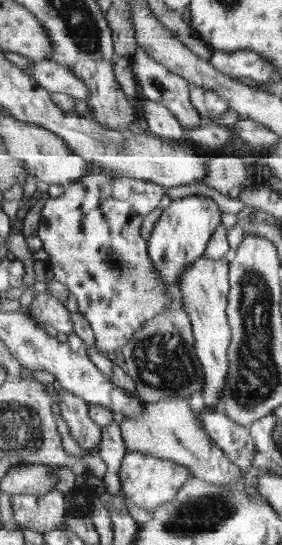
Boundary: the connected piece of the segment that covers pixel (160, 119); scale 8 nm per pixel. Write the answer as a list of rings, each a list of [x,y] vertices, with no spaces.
[[[145,98],[140,99],[143,106],[143,116],[151,134],[174,141],[186,139],[185,129],[167,106]]]

